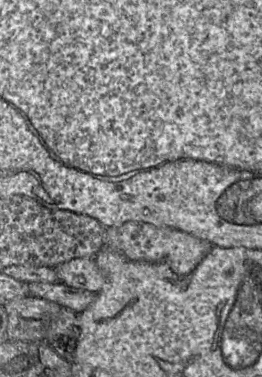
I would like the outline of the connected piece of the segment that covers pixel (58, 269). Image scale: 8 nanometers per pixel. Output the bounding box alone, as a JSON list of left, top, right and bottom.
[53,258,105,293]

